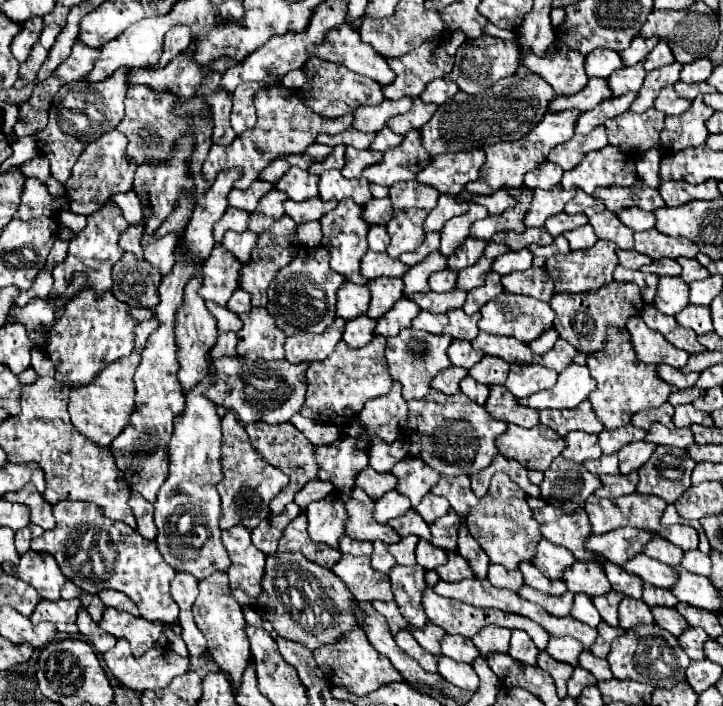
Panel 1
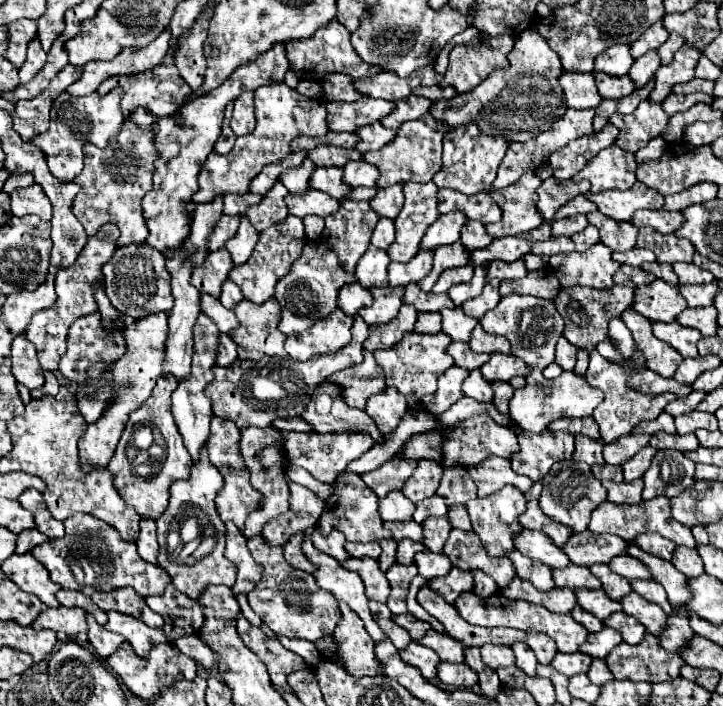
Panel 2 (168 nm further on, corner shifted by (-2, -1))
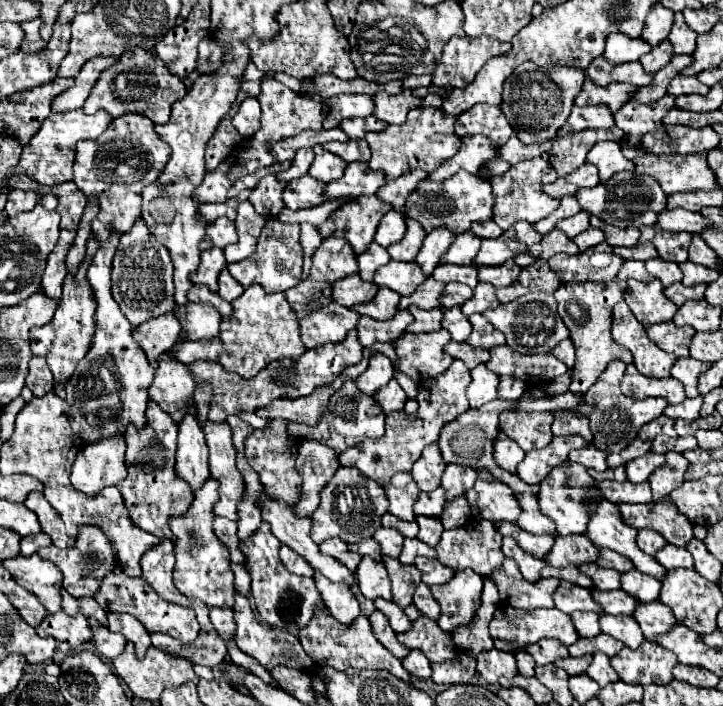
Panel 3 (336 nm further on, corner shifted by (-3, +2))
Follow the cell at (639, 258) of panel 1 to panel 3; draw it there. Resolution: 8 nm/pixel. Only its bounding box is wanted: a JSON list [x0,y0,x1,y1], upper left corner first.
[614,244,658,262]

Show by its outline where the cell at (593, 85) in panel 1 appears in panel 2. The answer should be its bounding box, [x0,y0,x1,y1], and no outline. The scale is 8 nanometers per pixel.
[595,73,635,101]

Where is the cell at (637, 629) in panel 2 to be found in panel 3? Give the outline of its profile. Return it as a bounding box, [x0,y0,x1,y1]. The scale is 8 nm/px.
[600,614,644,648]

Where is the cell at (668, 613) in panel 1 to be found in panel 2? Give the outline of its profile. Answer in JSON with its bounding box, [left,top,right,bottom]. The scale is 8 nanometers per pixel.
[621,593,667,633]

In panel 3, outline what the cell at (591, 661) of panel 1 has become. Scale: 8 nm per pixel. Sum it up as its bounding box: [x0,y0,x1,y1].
[586,654,620,688]

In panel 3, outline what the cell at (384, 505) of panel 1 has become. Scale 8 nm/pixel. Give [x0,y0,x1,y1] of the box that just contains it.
[386,474,420,522]

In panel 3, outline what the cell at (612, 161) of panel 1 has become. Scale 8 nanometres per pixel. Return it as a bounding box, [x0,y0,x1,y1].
[588,142,634,182]

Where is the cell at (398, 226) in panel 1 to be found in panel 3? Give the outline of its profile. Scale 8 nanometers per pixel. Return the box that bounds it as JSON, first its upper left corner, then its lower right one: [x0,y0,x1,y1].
[388,218,426,262]

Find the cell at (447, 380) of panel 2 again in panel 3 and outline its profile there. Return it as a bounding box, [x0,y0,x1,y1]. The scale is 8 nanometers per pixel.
[338,360,470,486]

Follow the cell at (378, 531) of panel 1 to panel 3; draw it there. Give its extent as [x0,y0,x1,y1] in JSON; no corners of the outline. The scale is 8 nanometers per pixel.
[312,466,388,544]

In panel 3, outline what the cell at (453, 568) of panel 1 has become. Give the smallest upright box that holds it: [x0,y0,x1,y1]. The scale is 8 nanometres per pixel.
[432,570,482,632]

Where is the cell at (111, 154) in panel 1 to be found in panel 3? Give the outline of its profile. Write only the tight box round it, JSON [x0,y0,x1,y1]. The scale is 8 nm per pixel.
[74,114,170,240]

